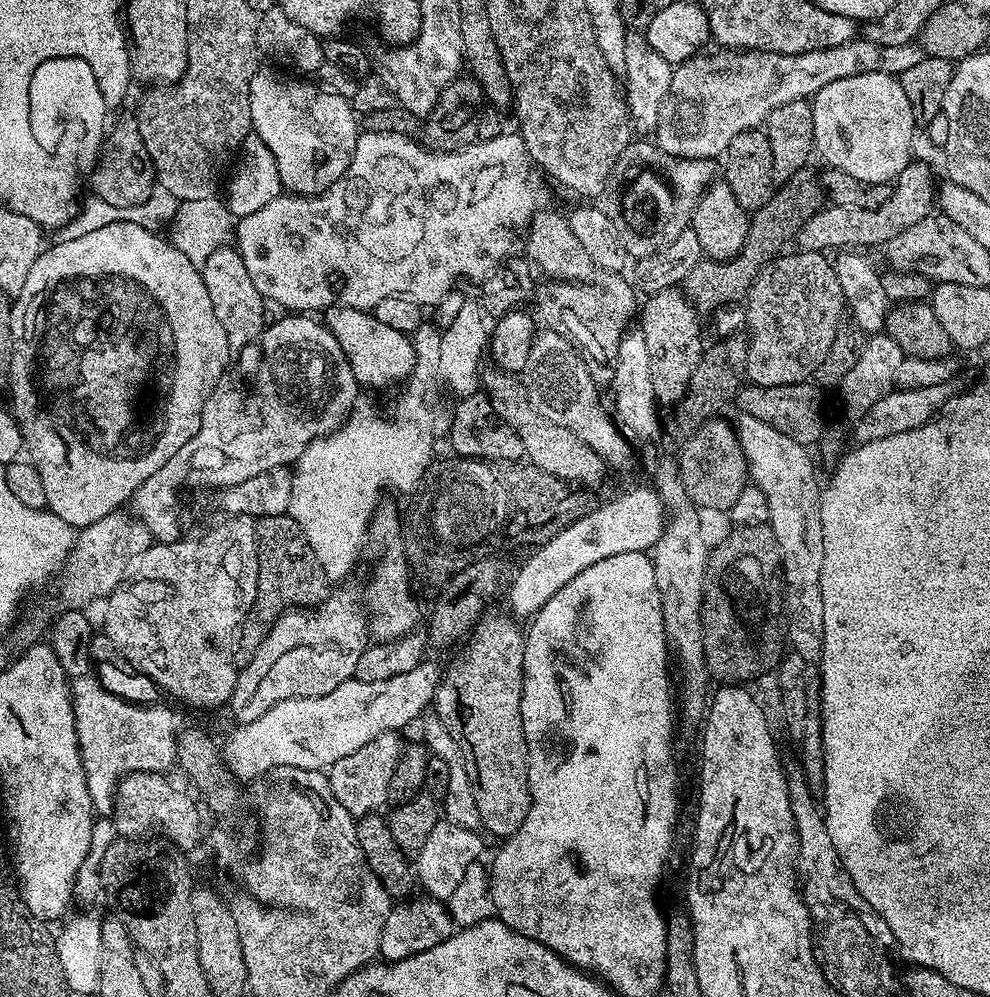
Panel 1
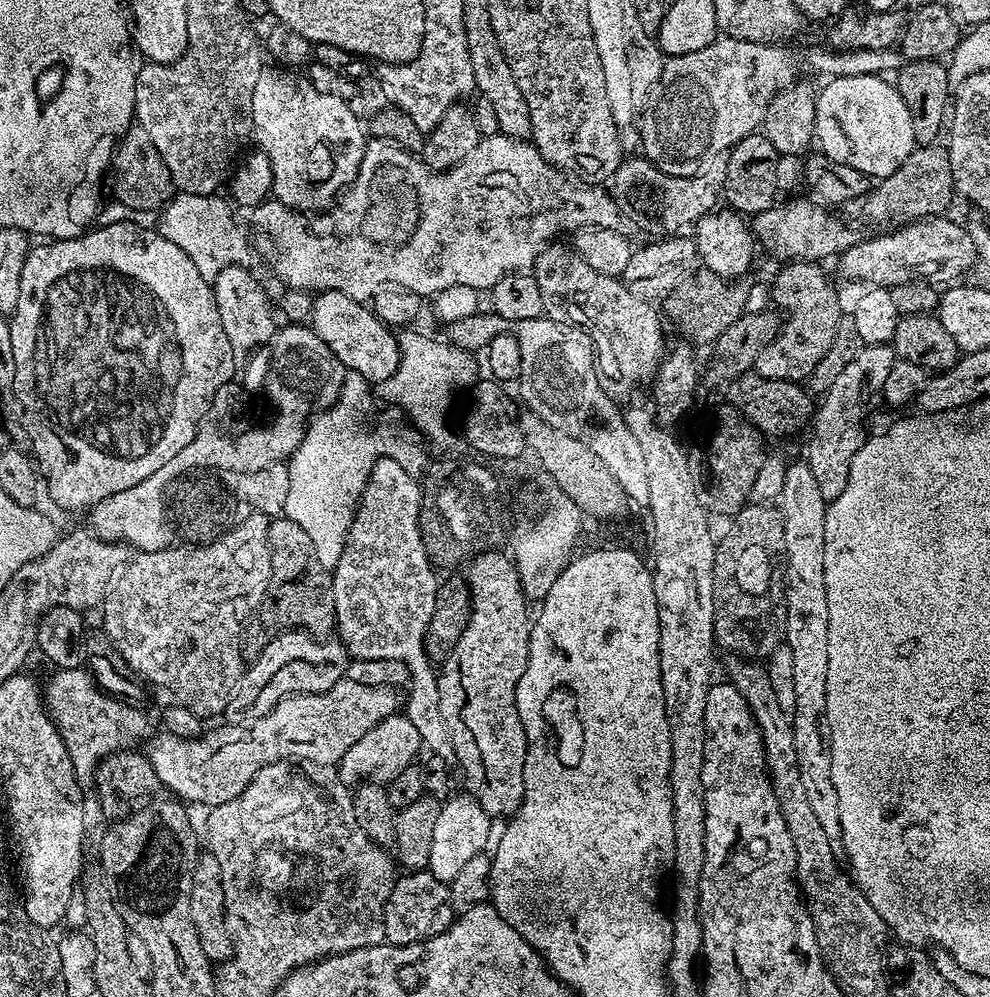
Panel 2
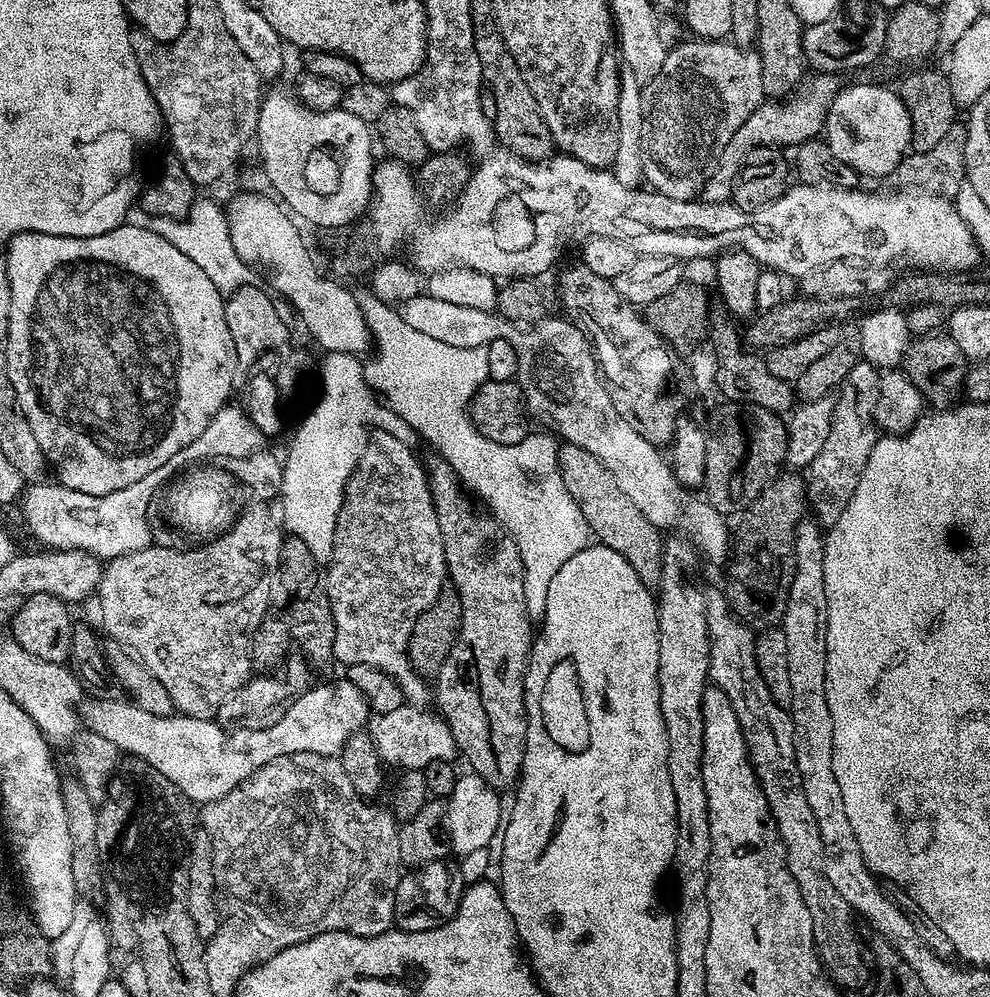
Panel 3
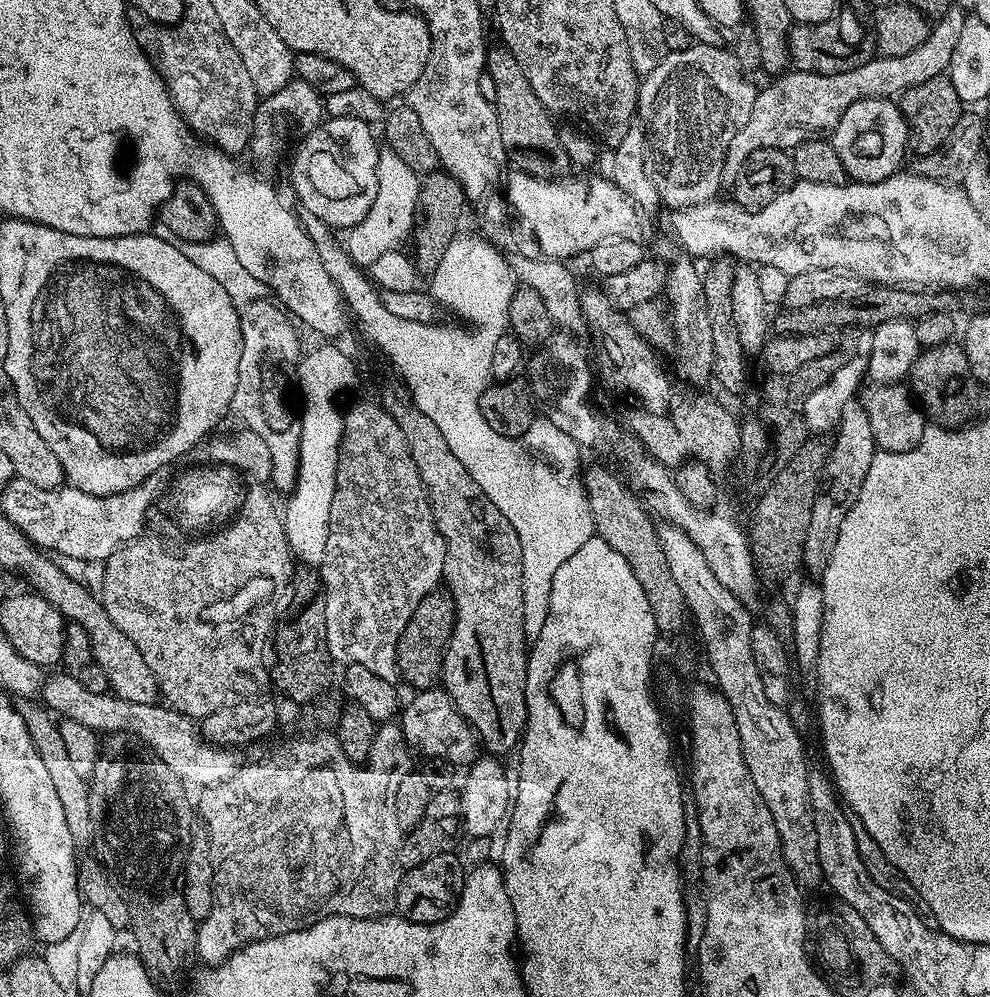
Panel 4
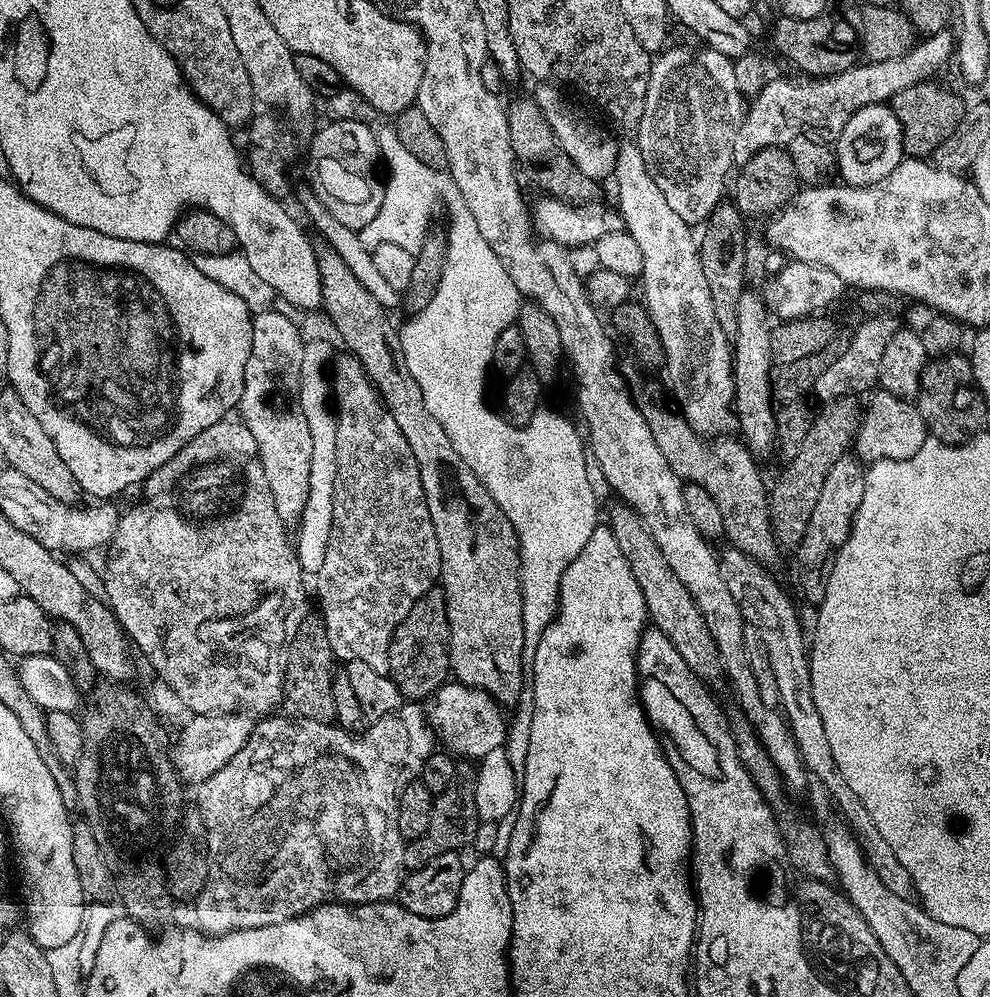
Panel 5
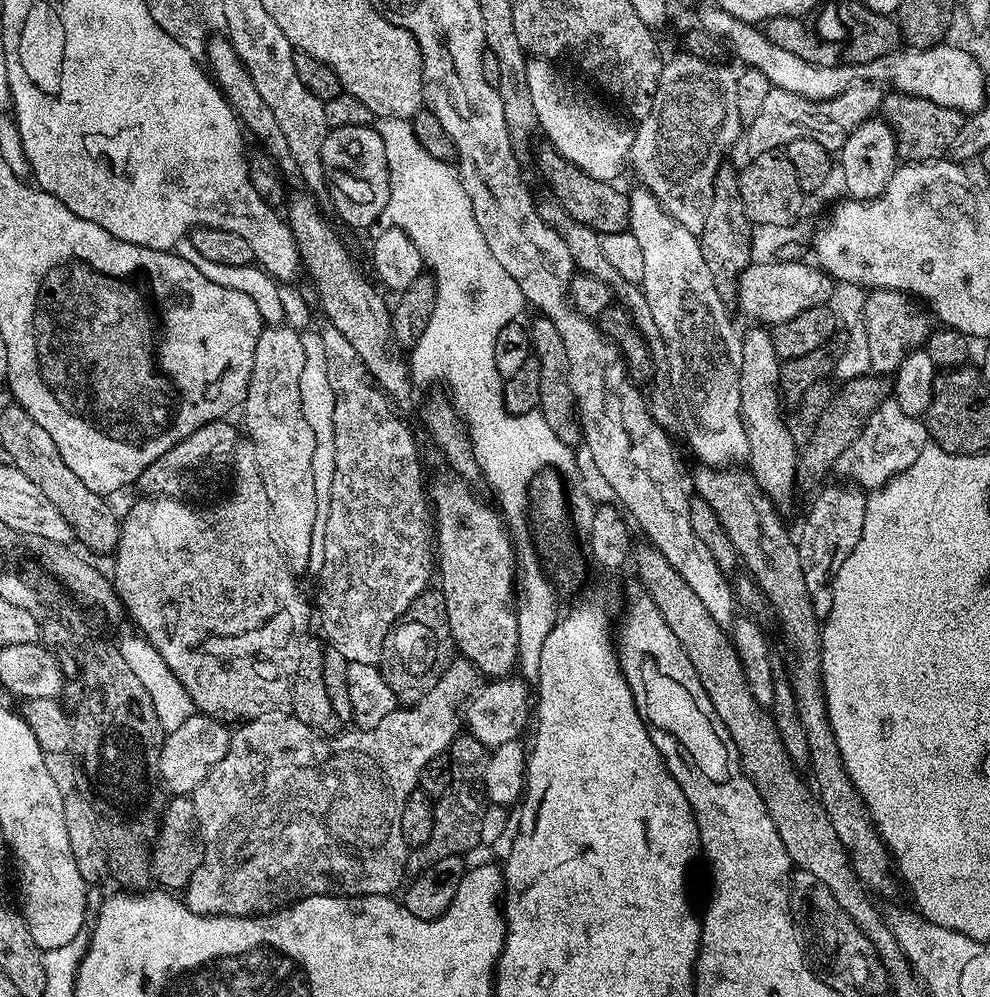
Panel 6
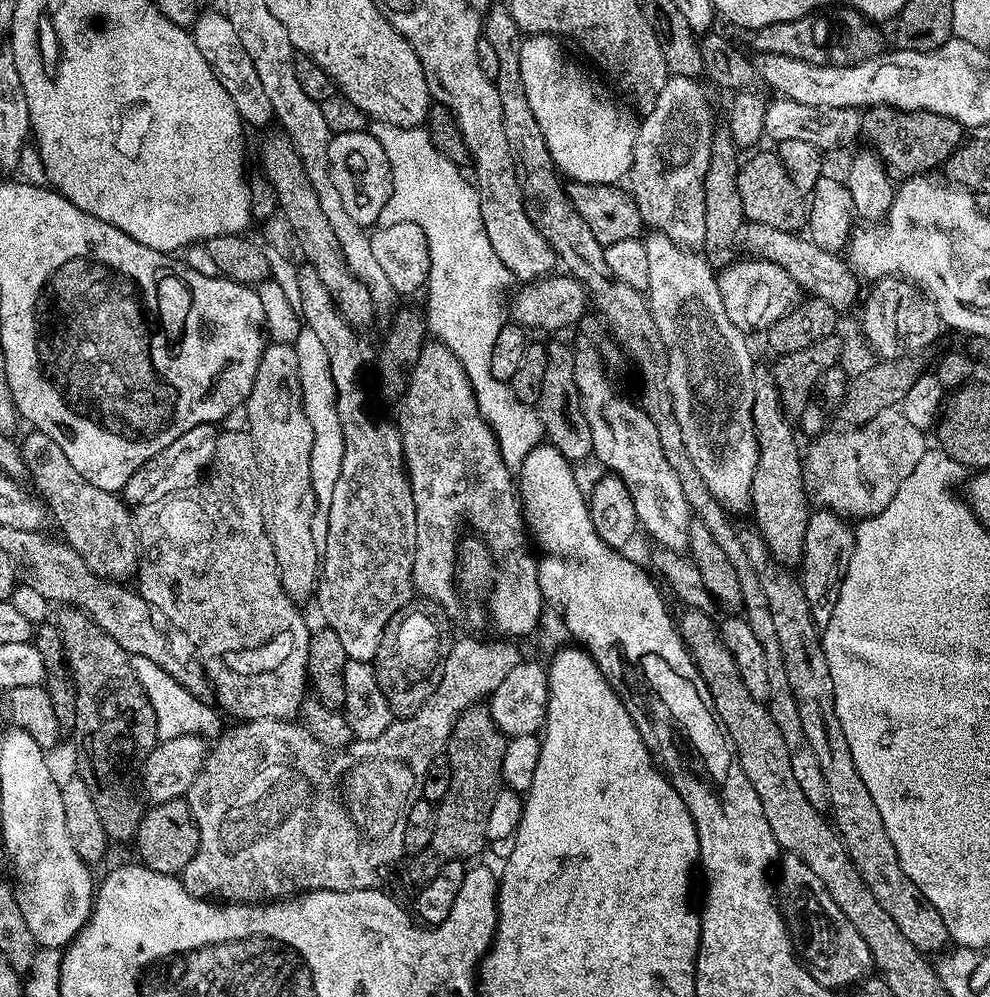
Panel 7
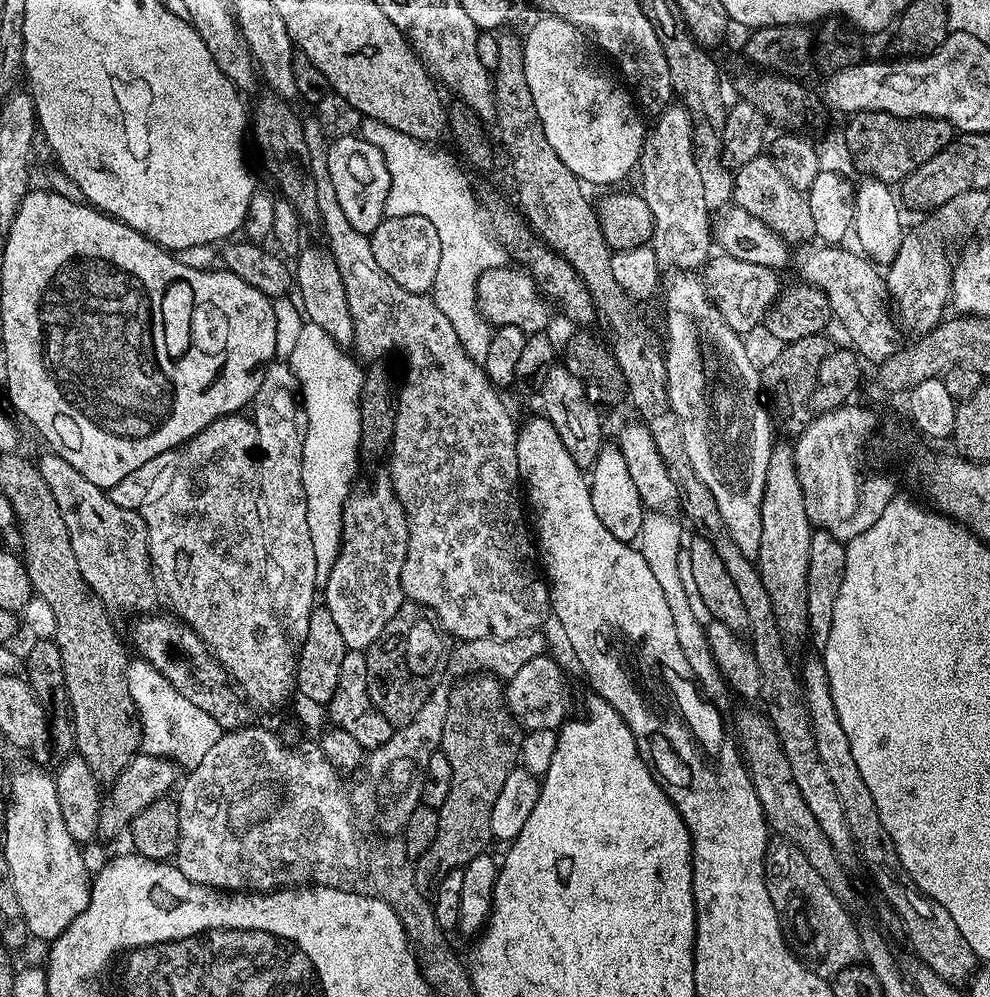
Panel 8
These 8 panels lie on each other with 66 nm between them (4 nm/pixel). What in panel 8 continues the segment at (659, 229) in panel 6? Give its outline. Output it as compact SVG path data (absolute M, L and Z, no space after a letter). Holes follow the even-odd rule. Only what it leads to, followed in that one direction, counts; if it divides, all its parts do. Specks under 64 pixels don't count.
M688 270L681 271L676 274L676 277L669 284L667 281L666 291L663 296L664 328L668 331L664 358L666 370L668 371L668 404L674 406L674 414L678 414L678 422L682 422L682 438L686 442L686 455L690 458L690 466L694 466L698 478L702 478L702 482L706 482L706 487L710 489L710 494L714 494L714 502L718 502L718 511L726 522L726 530L730 530L730 538L734 538L734 542L738 542L738 550L742 550L742 554L746 554L746 558L755 561L756 555L762 546L762 494L766 490L766 466L770 466L770 454L774 443L774 437L772 437L773 417L770 412L770 417L768 417L768 412L764 409L763 402L760 401L760 392L762 396L761 369L759 367L756 369L756 364L752 361L747 346L744 345L745 337L739 332L730 330L726 318L722 318L722 314L718 314L718 310L712 304L712 299L709 298L707 290L704 289L704 281L699 275Z

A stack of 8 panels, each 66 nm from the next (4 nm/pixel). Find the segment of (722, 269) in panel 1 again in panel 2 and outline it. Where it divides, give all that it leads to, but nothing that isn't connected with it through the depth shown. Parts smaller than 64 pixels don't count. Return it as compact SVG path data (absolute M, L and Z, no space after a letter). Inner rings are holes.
M703 266L687 275L662 301L665 317L685 335L689 343L697 347L713 345L747 309L746 302L750 288L743 279L726 281L715 272ZM664 307L664 308L663 308Z

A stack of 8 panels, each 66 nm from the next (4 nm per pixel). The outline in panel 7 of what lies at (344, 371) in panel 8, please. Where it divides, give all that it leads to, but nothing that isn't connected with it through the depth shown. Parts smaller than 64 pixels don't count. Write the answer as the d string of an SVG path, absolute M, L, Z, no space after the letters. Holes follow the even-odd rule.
M301 327L295 342L298 354L298 378L302 378L302 398L306 418L310 418L310 430L314 430L314 446L310 450L310 482L314 482L314 546L323 549L326 546L326 528L330 518L330 500L334 498L334 485L342 470L342 422L336 409L336 387L330 374L330 358L326 358L326 349L314 330Z

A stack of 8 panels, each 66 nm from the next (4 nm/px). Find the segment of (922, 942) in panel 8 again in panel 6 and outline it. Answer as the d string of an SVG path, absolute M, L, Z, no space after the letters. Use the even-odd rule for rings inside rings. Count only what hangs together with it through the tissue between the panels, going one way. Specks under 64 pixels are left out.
M700 466L697 469L692 480L690 476L690 484L695 495L710 502L714 514L718 514L718 522L722 522L722 530L726 538L730 538L739 563L748 567L745 568L747 575L755 580L762 594L766 594L775 619L777 621L780 619L784 640L788 643L789 650L792 651L790 683L798 706L798 718L806 730L807 763L812 764L812 776L816 779L814 788L818 793L820 804L826 810L830 822L833 823L838 840L842 842L843 848L847 851L856 877L871 893L877 892L880 896L892 896L896 892L897 877L895 875L892 877L888 873L894 868L893 861L889 859L889 850L876 830L868 808L861 795L858 794L854 782L850 782L846 774L842 754L838 750L838 742L830 726L828 707L824 697L824 676L820 672L822 670L822 654L820 653L822 620L815 616L809 591L806 590L806 581L802 576L802 567L796 549L797 541L792 536L788 537L787 530L784 529L776 514L777 509L760 489L751 472L737 470L735 467Z

